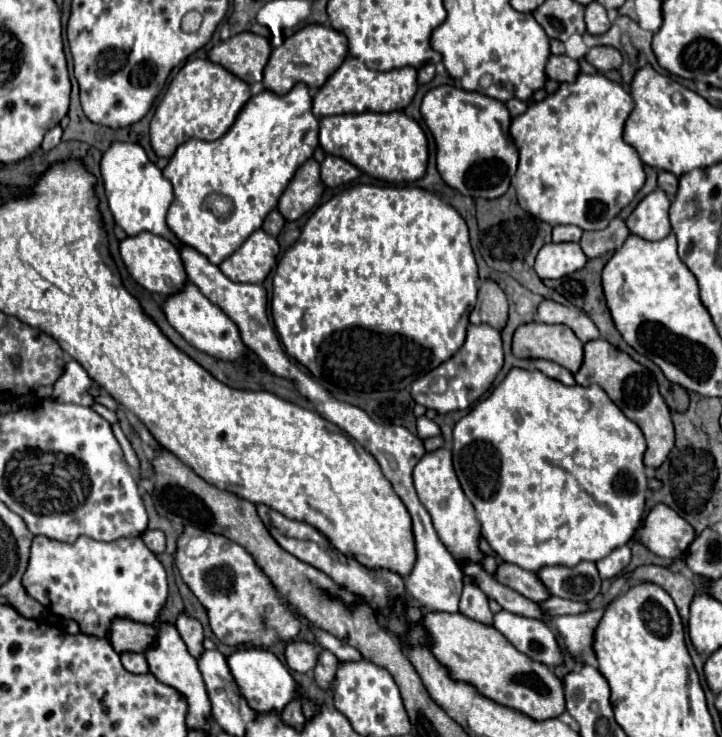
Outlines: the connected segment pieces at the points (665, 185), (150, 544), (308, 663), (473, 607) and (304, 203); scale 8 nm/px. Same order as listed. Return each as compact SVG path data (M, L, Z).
M660 171L660 173L658 173L658 187L660 187L662 191L666 191L666 195L672 199L672 197L676 195L676 189L678 189L678 179L676 179L676 175L672 175L672 173L668 173L668 171Z
M144 531L144 535L142 535L142 541L146 543L146 547L152 551L152 553L156 553L156 555L160 555L160 553L164 553L164 549L166 549L166 539L164 539L164 533L162 531Z
M296 641L296 643L288 643L286 647L286 663L292 671L298 673L306 673L308 669L312 669L316 665L316 645L304 643L304 641Z
M472 581L464 583L464 593L460 599L460 613L464 613L466 617L474 621L492 625L492 611L488 609L488 599L480 591L480 587L474 585Z
M308 159L298 167L288 187L284 189L278 201L278 211L284 215L284 219L296 221L318 203L322 191L324 185L320 181L320 165L316 159Z

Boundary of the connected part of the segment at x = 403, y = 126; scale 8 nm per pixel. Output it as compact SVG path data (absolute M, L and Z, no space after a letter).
M402 111L392 113L344 113L320 119L320 147L328 155L340 155L374 179L388 183L410 183L424 175L428 143L420 125Z

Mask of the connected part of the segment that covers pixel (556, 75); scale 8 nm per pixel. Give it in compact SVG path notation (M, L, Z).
M550 55L546 63L546 75L558 83L572 83L578 75L578 61L570 59L568 55Z

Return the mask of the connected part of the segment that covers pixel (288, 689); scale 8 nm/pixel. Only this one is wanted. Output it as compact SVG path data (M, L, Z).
M248 647L248 649L238 649L234 655L228 657L228 667L240 687L240 693L248 699L248 705L260 713L284 713L284 707L296 699L300 699L302 703L302 711L304 717L310 721L312 717L320 715L320 705L310 699L304 689L294 681L294 677L290 675L290 671L276 659L276 655L272 655L266 649L256 649L256 647Z

